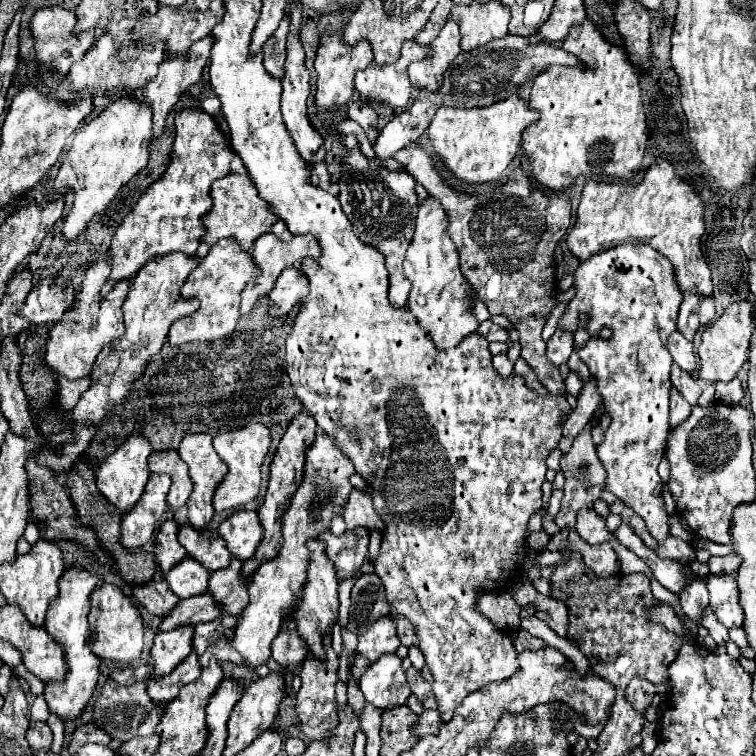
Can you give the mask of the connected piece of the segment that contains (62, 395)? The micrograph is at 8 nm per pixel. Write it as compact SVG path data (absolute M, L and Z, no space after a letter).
M59 378L59 400L57 400L57 406L61 410L71 410L79 396L91 386L91 380L89 378L81 378L81 380L61 380Z

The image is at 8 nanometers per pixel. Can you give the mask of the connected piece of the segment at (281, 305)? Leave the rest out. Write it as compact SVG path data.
M295 266L283 270L269 294L271 316L287 316L295 304L299 304L309 292L309 280Z

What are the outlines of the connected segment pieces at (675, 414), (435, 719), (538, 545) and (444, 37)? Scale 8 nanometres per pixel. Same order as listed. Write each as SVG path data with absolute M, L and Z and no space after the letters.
M673 388L673 392L671 392L671 416L669 416L671 430L681 426L685 422L685 418L689 416L689 412L691 412L691 406L685 404L683 396Z
M425 710L419 716L419 724L417 724L415 732L417 732L417 736L425 736L425 734L439 732L441 726L443 726L443 722L441 722L441 716L439 716L439 710Z
M541 530L541 532L533 532L533 534L529 536L527 544L529 544L529 548L533 548L535 552L539 552L539 550L543 550L543 548L547 546L549 540L551 540L551 536L549 536L545 530Z
M447 20L447 24L443 26L443 30L439 32L439 36L429 44L431 48L431 56L424 60L412 62L407 68L407 74L411 82L411 91L413 86L417 88L426 88L431 91L436 91L441 88L443 83L443 74L449 68L449 64L455 60L455 56L461 52L459 48L459 28L453 20Z

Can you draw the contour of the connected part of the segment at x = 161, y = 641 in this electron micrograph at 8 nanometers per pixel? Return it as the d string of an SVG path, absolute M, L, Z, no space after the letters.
M193 626L173 628L169 632L159 632L151 648L151 660L155 660L153 676L165 676L175 670L175 666L191 654Z

